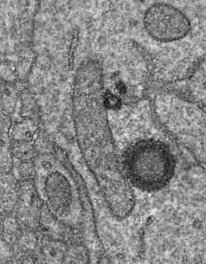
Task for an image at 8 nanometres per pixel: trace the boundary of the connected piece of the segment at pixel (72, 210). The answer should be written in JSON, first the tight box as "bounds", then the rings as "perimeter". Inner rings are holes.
{"bounds":[33,154,83,228],"perimeter":[[[54,154],[33,158],[36,192],[50,213],[61,223],[80,228],[83,209],[77,185],[69,171]]]}

